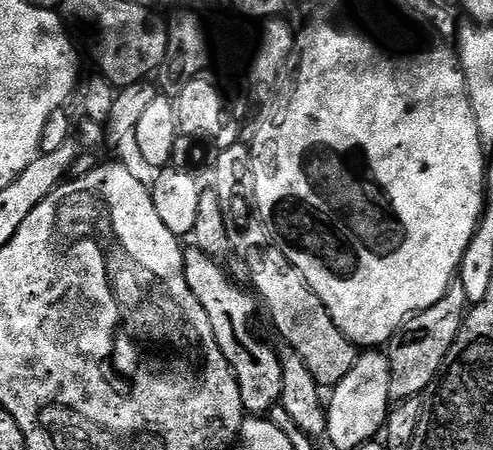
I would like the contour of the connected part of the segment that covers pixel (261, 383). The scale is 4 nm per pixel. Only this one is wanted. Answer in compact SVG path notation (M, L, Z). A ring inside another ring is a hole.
M189 245L184 248L184 253L187 285L191 285L197 307L205 314L204 322L211 329L223 357L237 379L239 397L246 412L253 417L268 416L269 410L281 402L283 371L278 352L272 351L263 340L253 336L254 300L251 297L249 300L248 295L229 280L224 269L205 251L199 250L196 245Z

